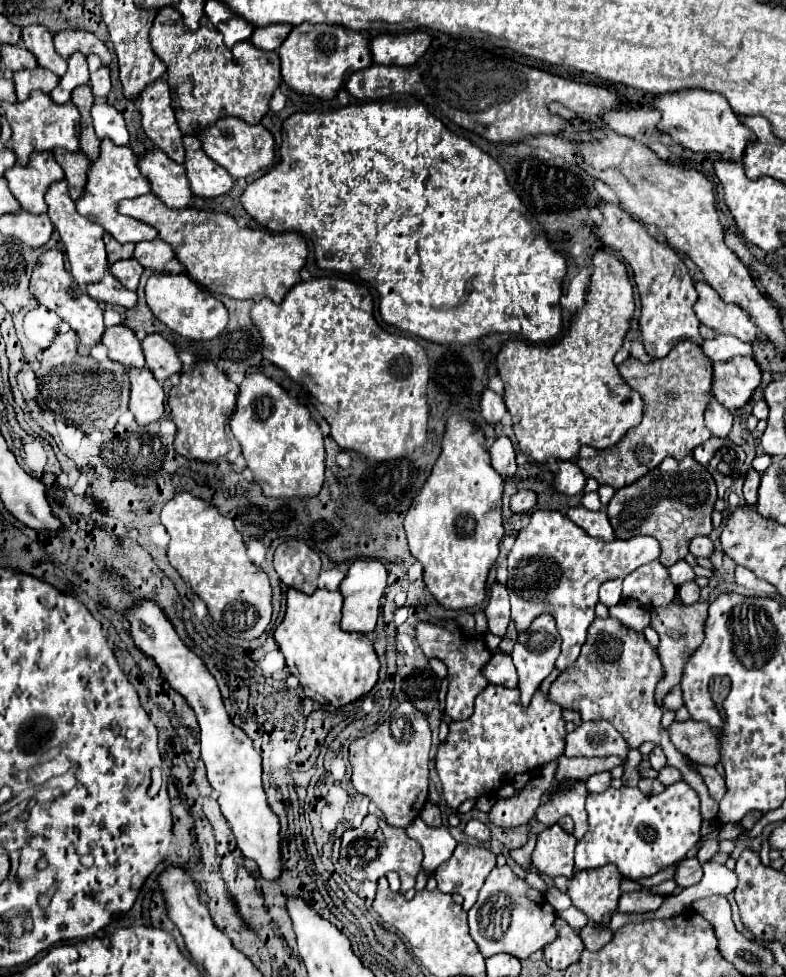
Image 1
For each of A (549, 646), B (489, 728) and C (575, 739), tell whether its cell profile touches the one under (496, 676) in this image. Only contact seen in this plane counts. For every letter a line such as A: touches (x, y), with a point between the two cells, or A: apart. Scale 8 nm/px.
A: touches (516, 669)
B: touches (503, 685)
C: apart

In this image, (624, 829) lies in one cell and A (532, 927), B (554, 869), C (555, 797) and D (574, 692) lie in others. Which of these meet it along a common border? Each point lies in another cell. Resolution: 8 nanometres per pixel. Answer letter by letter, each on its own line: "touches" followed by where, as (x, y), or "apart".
A: apart
B: touches (574, 855)
C: touches (586, 818)
D: touches (697, 796)

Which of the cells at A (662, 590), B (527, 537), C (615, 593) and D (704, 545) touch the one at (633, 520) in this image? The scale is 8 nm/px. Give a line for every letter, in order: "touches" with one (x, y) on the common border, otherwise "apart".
A: touches (660, 564)
B: touches (646, 535)
C: apart
D: touches (692, 538)

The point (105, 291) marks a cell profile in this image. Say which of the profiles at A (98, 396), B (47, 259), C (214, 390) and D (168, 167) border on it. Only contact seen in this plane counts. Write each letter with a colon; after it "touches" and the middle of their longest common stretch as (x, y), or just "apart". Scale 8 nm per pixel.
A: apart
B: touches (89, 295)
C: apart
D: apart

